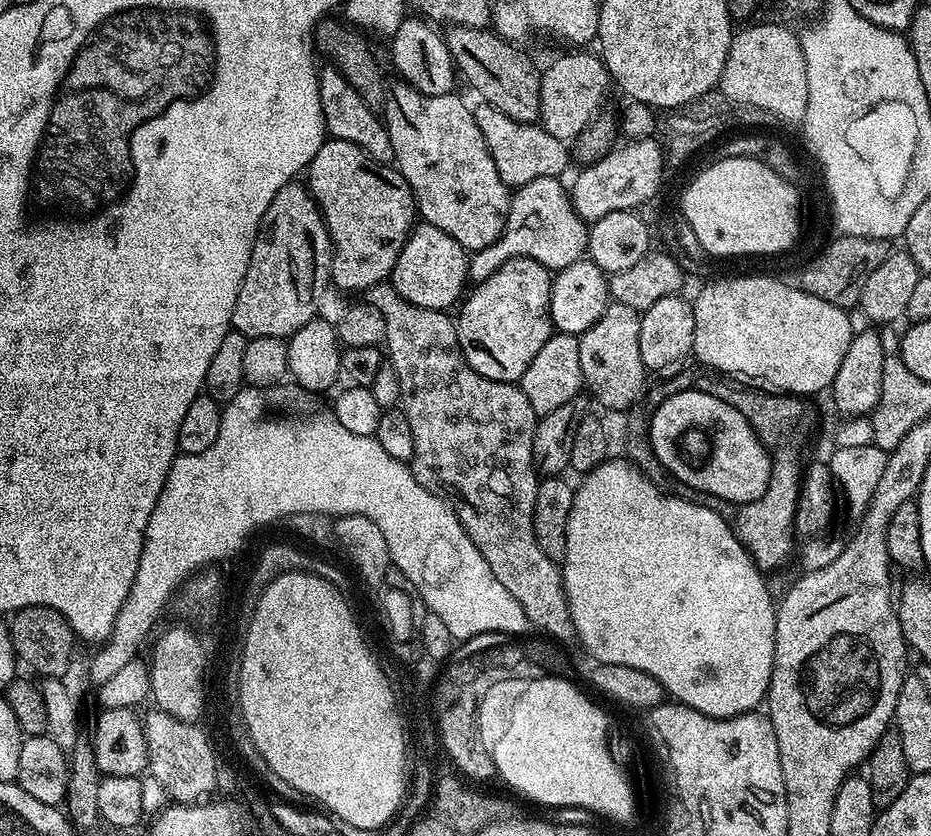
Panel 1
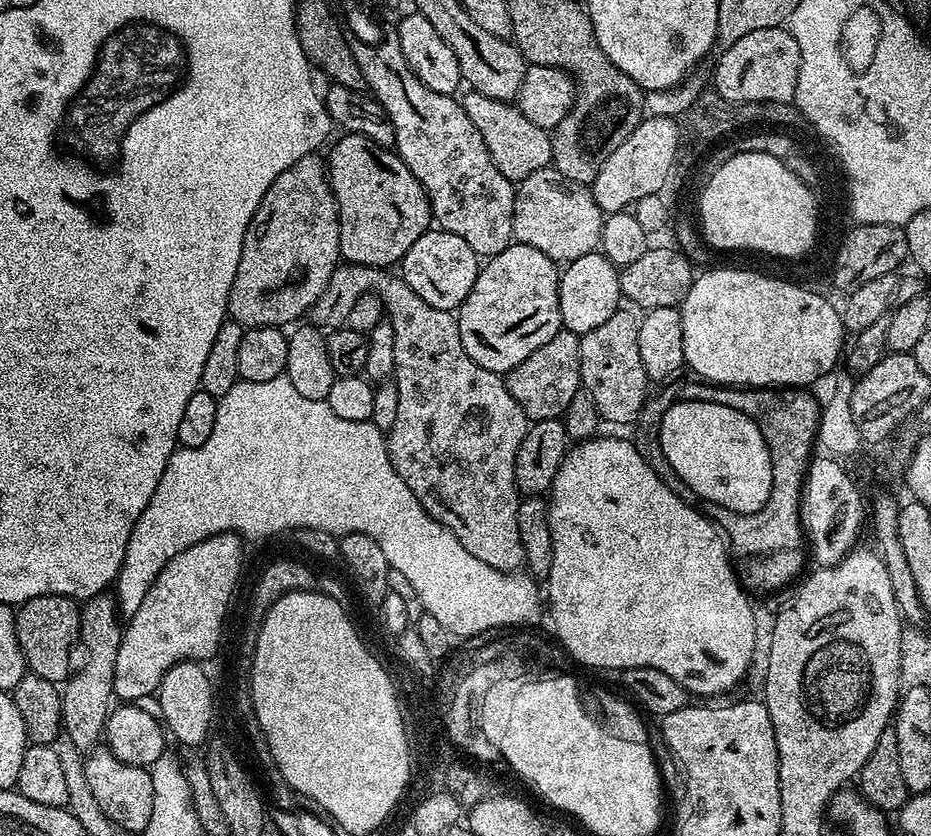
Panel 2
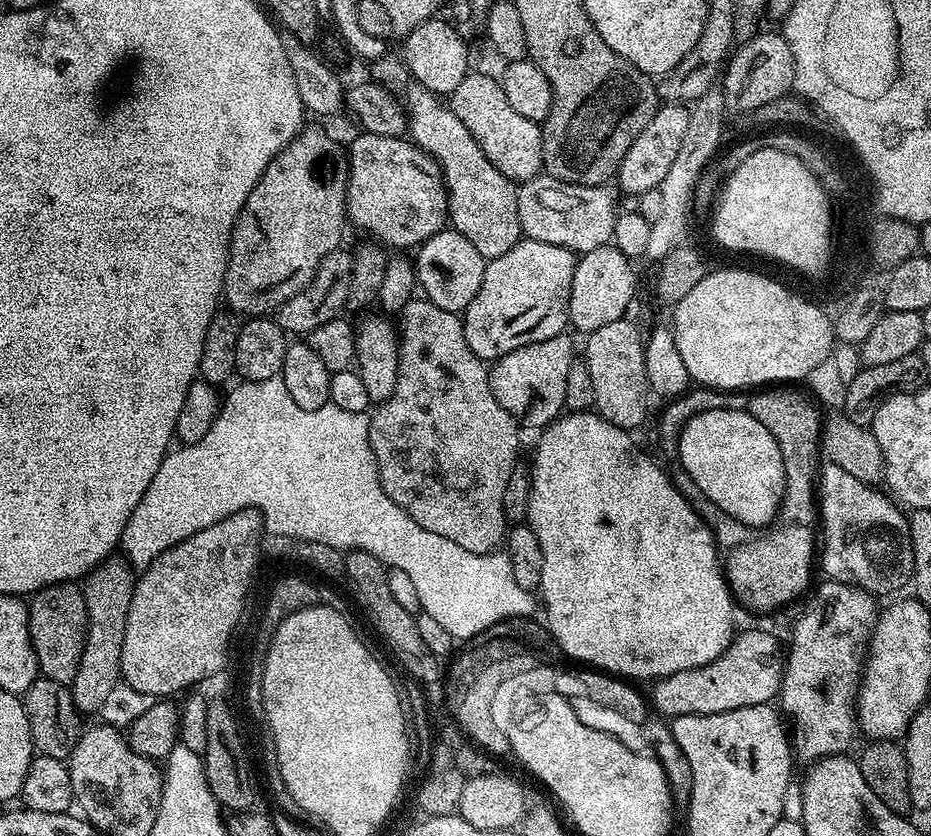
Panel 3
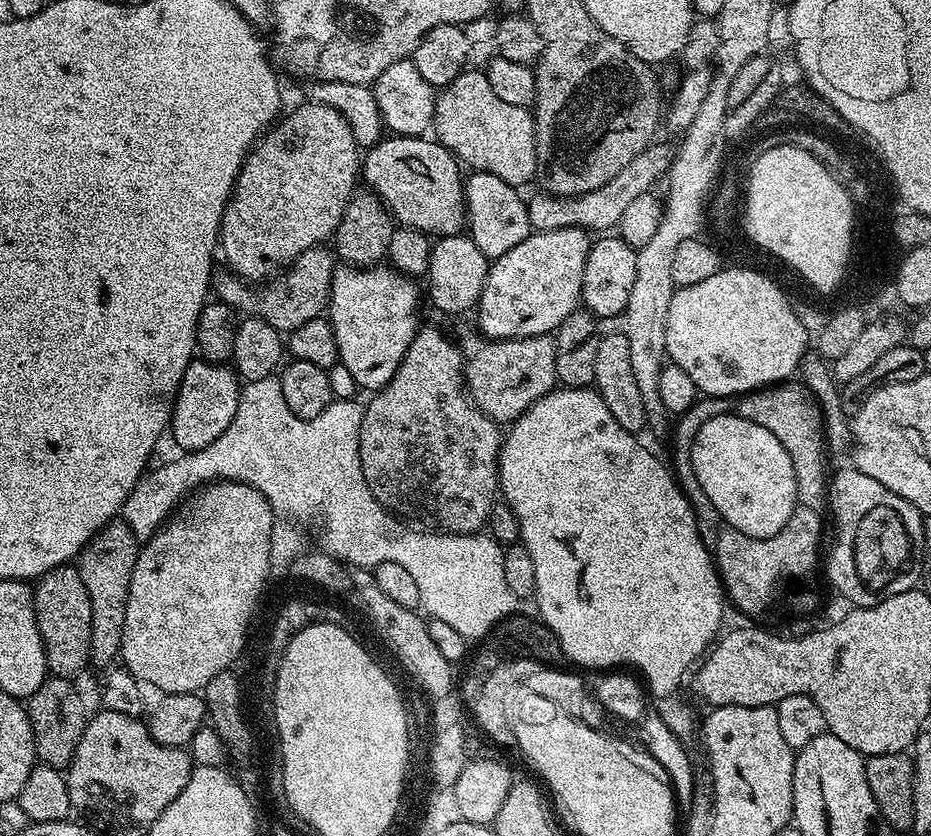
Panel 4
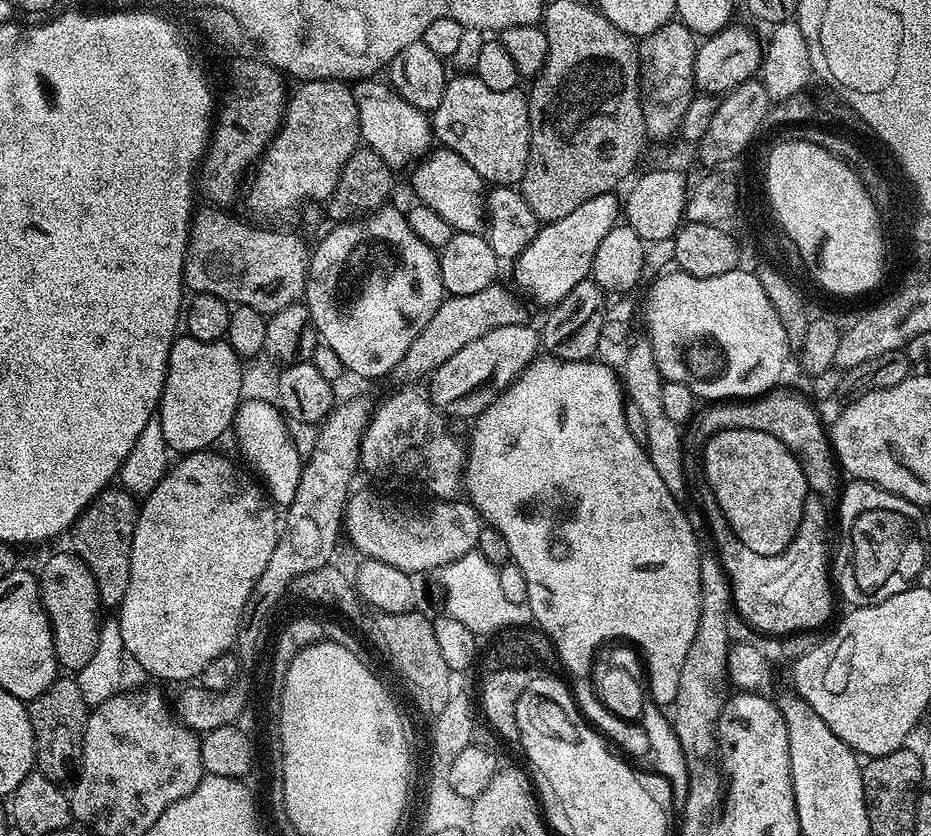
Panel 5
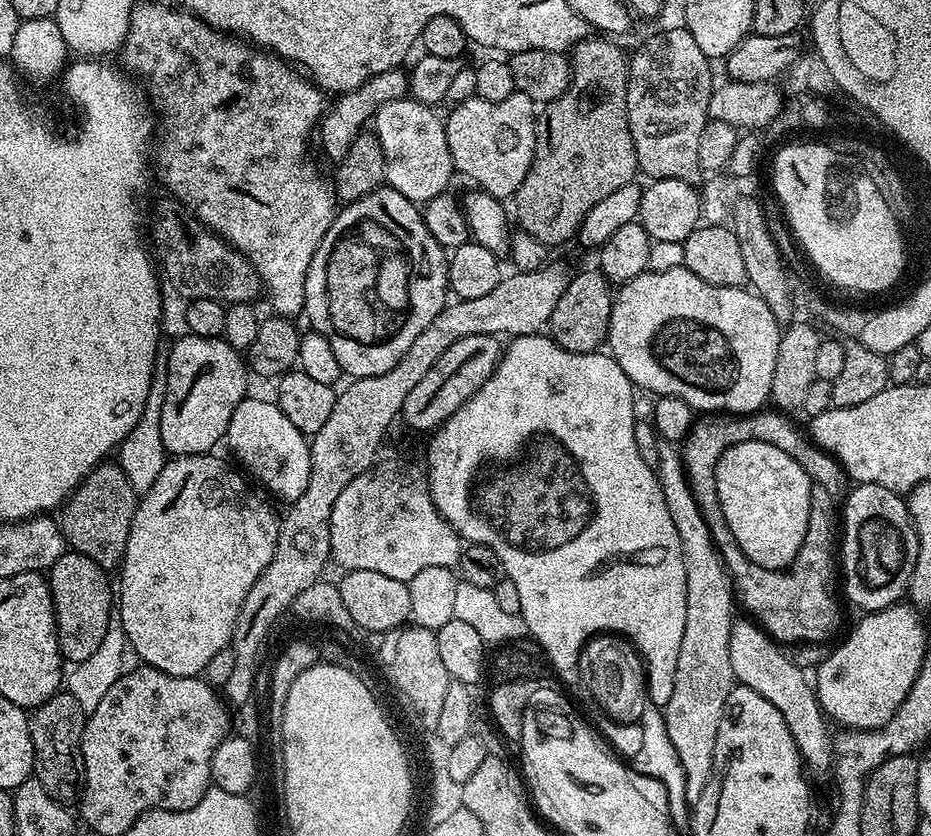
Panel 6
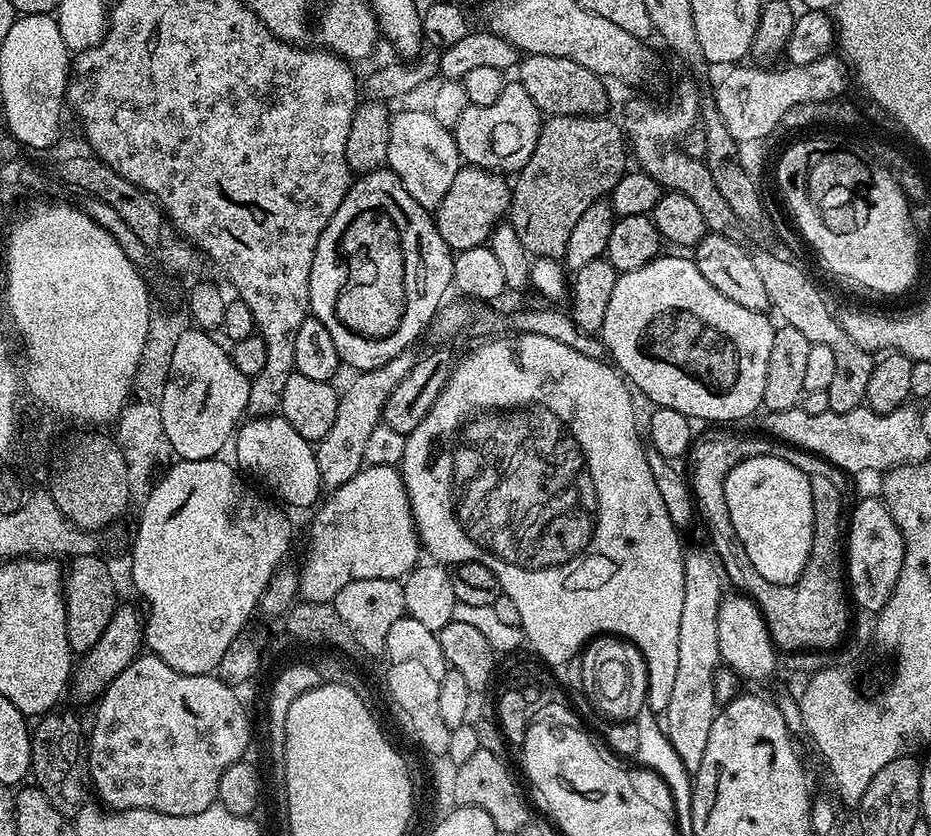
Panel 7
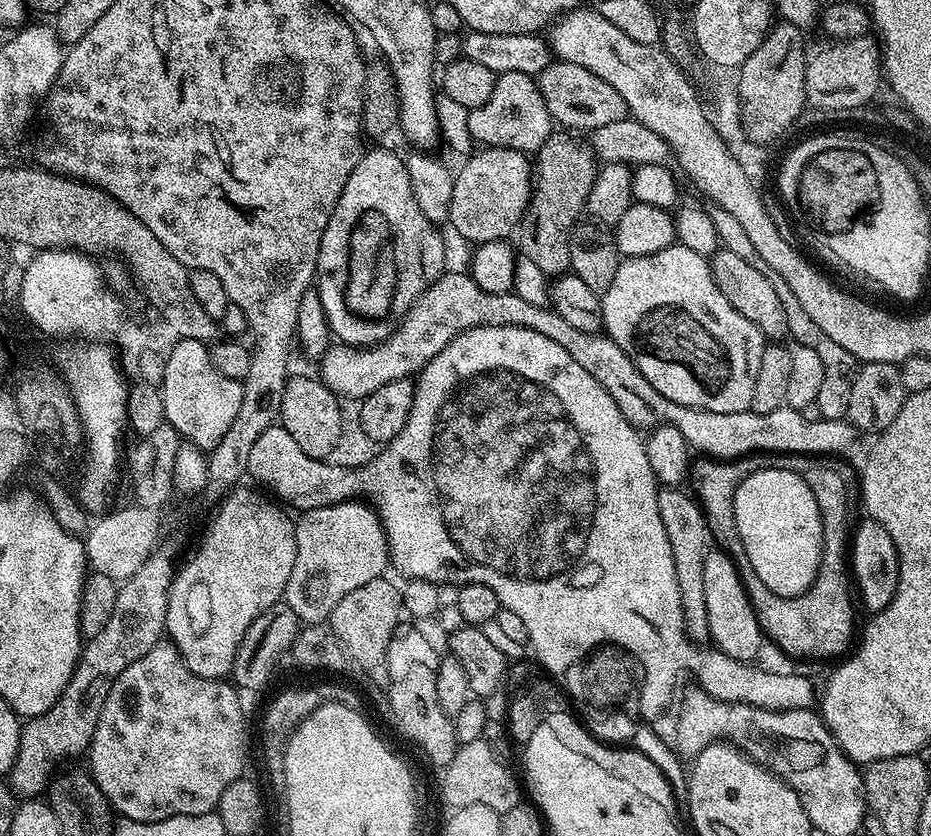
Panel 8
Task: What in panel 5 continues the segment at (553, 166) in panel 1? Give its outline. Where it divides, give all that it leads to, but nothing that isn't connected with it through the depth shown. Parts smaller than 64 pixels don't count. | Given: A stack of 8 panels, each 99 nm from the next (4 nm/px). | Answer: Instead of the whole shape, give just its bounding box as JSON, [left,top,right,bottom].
[430,74,532,186]

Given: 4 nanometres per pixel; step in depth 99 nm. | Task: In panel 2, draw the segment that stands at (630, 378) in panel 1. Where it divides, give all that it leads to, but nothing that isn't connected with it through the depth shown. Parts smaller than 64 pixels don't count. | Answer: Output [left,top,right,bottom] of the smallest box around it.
[580,310,650,425]

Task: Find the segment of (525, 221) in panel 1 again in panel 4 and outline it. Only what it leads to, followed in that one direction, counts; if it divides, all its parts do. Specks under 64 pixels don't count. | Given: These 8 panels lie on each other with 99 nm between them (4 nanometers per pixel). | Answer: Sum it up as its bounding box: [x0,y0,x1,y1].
[527,142,675,233]

